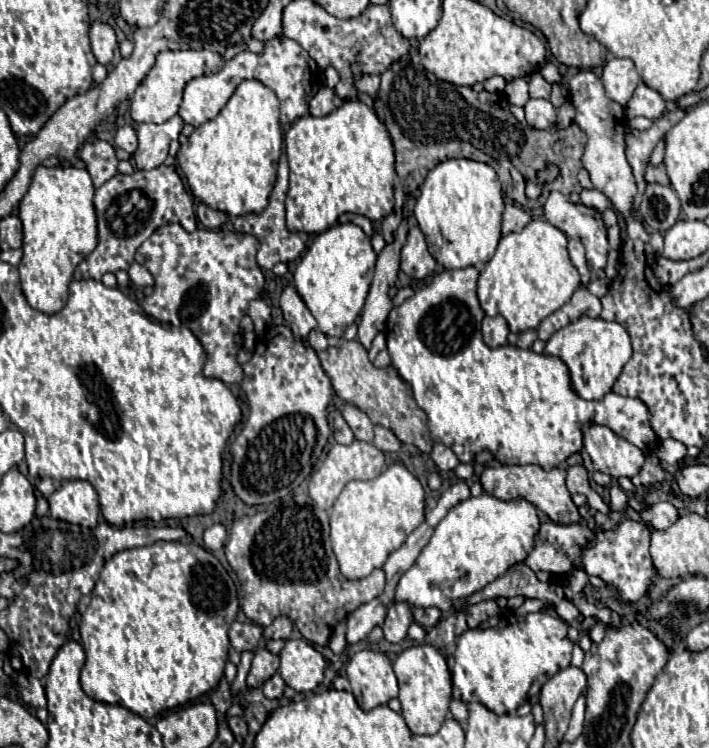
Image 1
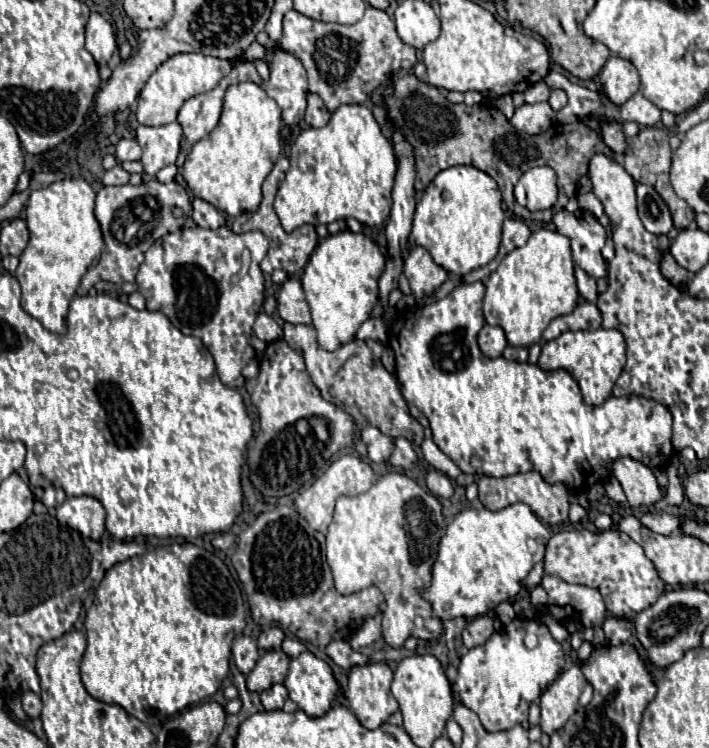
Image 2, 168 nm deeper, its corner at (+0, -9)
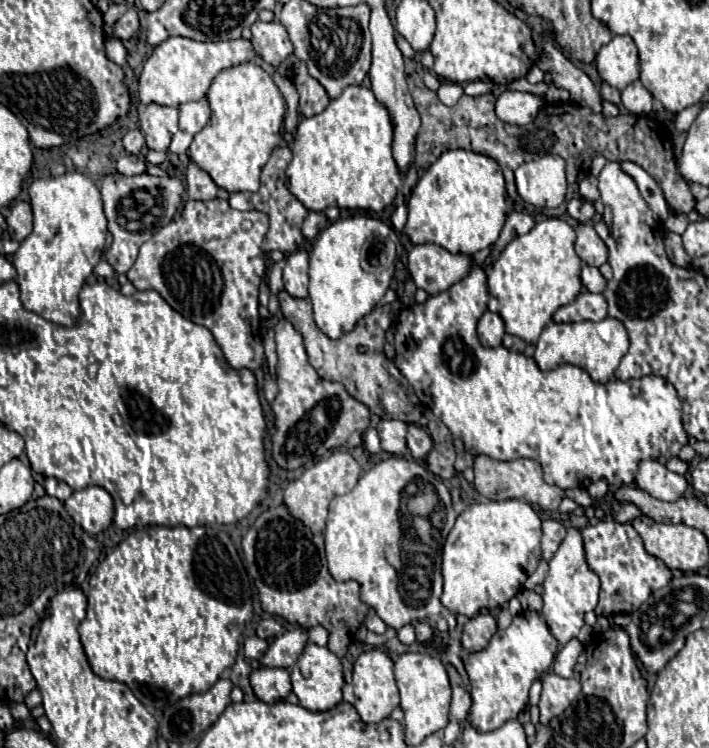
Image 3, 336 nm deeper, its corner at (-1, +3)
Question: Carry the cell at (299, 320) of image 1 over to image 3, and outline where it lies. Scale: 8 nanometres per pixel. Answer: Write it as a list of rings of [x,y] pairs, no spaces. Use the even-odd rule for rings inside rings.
[[[298,250],[284,266],[284,290],[292,298],[308,298],[308,252]]]

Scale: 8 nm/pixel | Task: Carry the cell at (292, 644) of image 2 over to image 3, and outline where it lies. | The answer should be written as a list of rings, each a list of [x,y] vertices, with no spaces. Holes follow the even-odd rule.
[[[314,626],[314,628],[308,630],[308,642],[314,642],[314,644],[324,646],[326,644],[326,638],[328,638],[328,632],[322,626]]]

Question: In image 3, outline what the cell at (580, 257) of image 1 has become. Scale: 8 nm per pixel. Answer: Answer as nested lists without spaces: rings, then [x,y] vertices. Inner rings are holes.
[[[584,264],[580,276],[582,276],[582,284],[584,284],[590,292],[604,292],[606,280],[604,280],[604,276],[600,274],[600,270],[598,270],[596,266]]]

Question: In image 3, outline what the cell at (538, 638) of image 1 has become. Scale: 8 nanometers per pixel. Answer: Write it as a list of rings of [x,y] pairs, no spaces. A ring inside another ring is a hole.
[[[524,610],[514,616],[506,630],[498,630],[490,644],[478,652],[464,652],[462,662],[472,684],[470,722],[480,732],[500,728],[504,722],[516,718],[528,706],[528,690],[536,678],[554,664],[558,642],[548,632],[548,624],[540,612]]]

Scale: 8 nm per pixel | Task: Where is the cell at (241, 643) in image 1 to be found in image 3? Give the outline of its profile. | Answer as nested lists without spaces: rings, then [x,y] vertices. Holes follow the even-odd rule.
[[[248,636],[244,640],[244,656],[246,658],[260,658],[266,648],[268,648],[268,642],[258,636]]]

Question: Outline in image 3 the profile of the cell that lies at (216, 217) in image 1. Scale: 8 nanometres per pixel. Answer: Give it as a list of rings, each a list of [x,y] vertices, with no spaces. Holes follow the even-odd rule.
[[[190,162],[186,176],[186,192],[192,200],[216,200],[218,186],[204,170],[200,170],[196,164]]]

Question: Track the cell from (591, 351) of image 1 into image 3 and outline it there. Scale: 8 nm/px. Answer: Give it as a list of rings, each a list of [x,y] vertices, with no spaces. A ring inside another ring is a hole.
[[[604,318],[600,322],[582,320],[582,322],[568,322],[568,324],[548,322],[536,344],[534,360],[542,370],[552,370],[552,368],[560,366],[562,362],[580,366],[582,370],[586,370],[590,374],[590,378],[594,382],[604,384],[604,382],[612,380],[612,376],[620,364],[620,358],[626,352],[628,352],[628,334],[626,334],[624,324],[620,324],[620,320],[616,320],[616,318]]]

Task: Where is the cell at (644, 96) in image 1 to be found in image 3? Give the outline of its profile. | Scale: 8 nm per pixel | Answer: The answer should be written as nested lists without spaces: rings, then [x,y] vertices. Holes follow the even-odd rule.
[[[640,80],[632,82],[630,86],[626,86],[622,90],[622,104],[630,114],[636,116],[648,116],[652,112],[654,106],[654,98],[652,94],[642,86]]]

